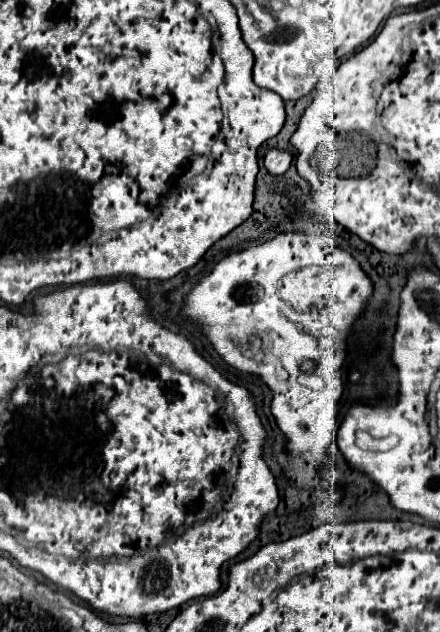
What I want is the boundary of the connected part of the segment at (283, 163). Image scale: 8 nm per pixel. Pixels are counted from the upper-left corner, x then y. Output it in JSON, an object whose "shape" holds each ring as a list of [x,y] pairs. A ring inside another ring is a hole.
{"shape":[[[272,148],[266,156],[264,156],[264,166],[268,168],[270,174],[278,176],[284,174],[292,162],[292,152],[290,150],[280,150],[280,148]]]}

